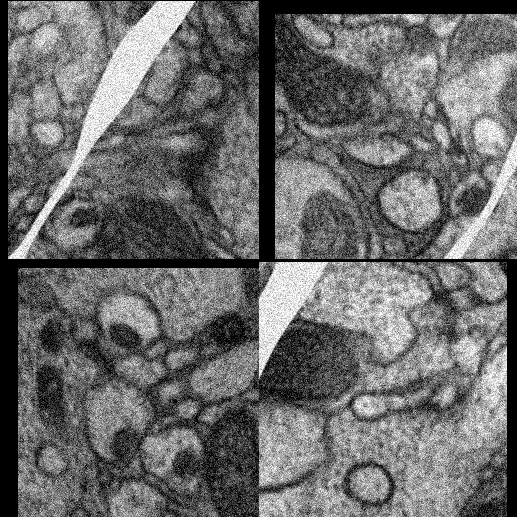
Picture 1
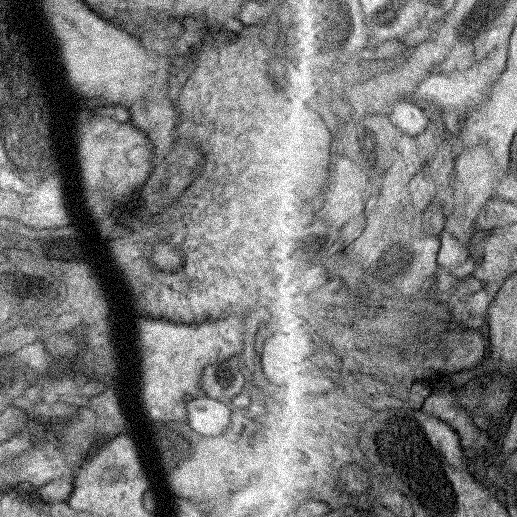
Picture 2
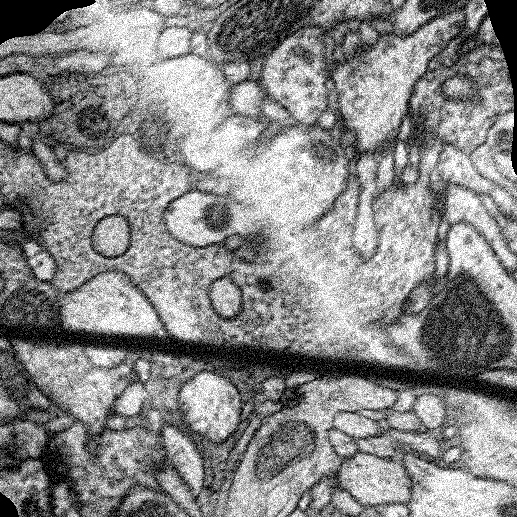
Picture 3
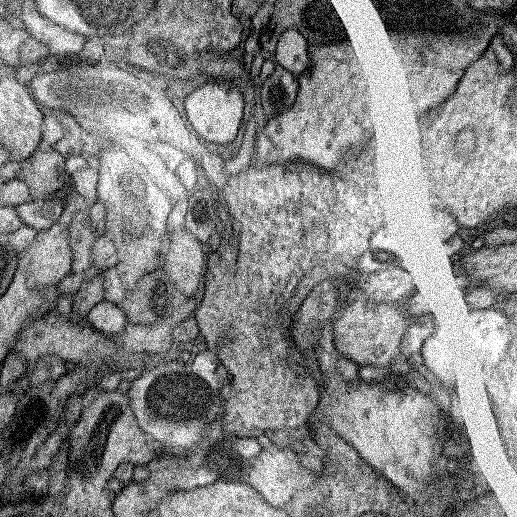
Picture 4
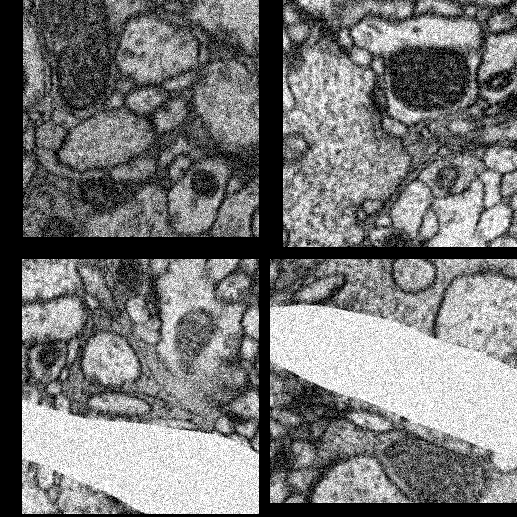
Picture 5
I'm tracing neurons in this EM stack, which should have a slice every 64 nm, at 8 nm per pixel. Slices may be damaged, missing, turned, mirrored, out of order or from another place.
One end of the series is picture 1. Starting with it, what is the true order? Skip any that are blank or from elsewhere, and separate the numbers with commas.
1, 3, 5, 2, 4

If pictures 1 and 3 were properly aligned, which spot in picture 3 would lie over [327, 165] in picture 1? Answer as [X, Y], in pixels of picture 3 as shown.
[220, 502]

